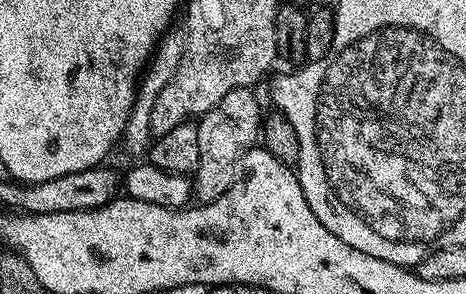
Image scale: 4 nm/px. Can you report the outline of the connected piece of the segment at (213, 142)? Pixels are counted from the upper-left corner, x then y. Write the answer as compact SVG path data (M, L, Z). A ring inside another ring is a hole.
M252 88L230 90L218 106L211 108L198 120L198 170L194 173L194 196L201 204L209 204L240 178L244 155L257 147L261 139L262 111Z

